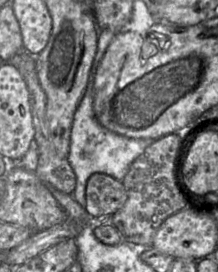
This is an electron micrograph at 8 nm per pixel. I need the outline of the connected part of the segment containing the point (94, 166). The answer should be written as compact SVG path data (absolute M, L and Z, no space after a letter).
M108 29L99 30L97 51L90 70L88 85L76 109L72 124L68 161L76 175L73 197L82 207L86 205L86 186L93 174L103 173L122 181L134 160L153 142L145 139L128 138L114 133L103 127L95 117L93 110L95 75L106 49L115 35Z

